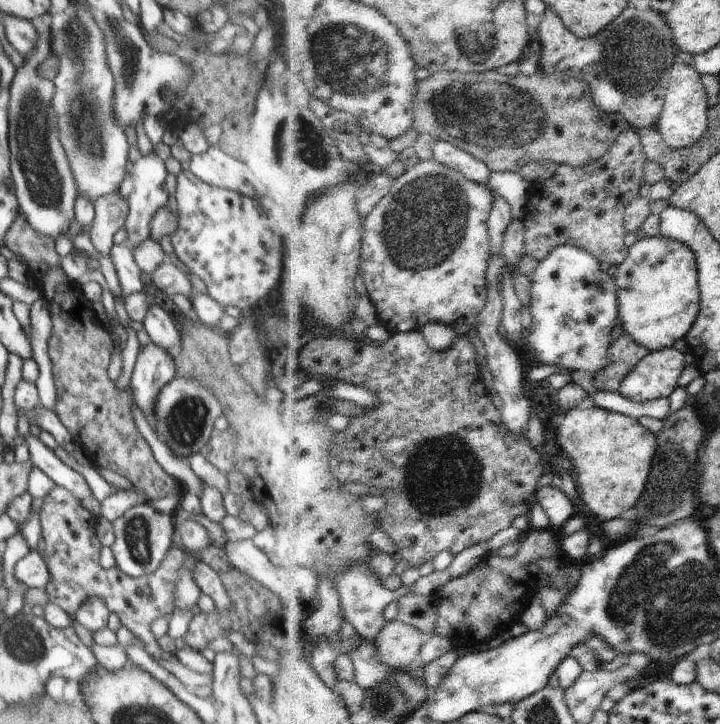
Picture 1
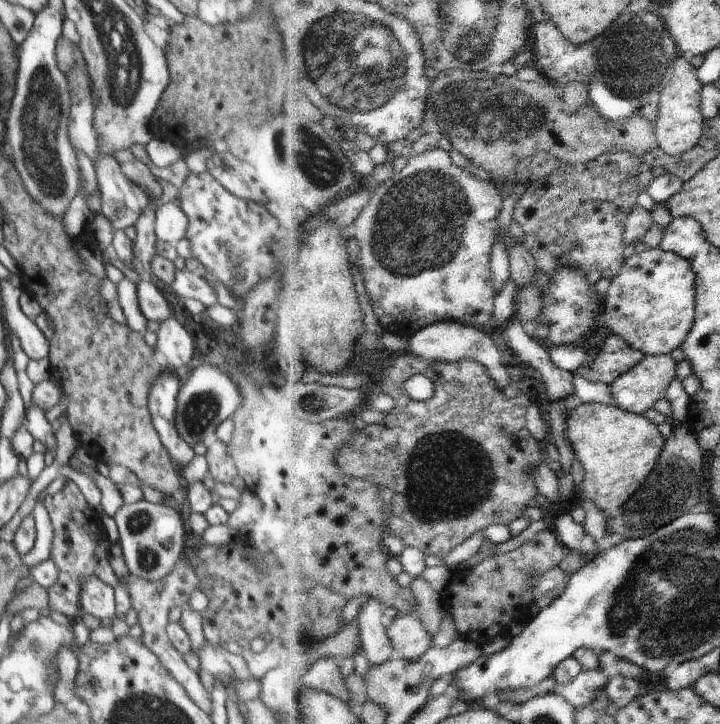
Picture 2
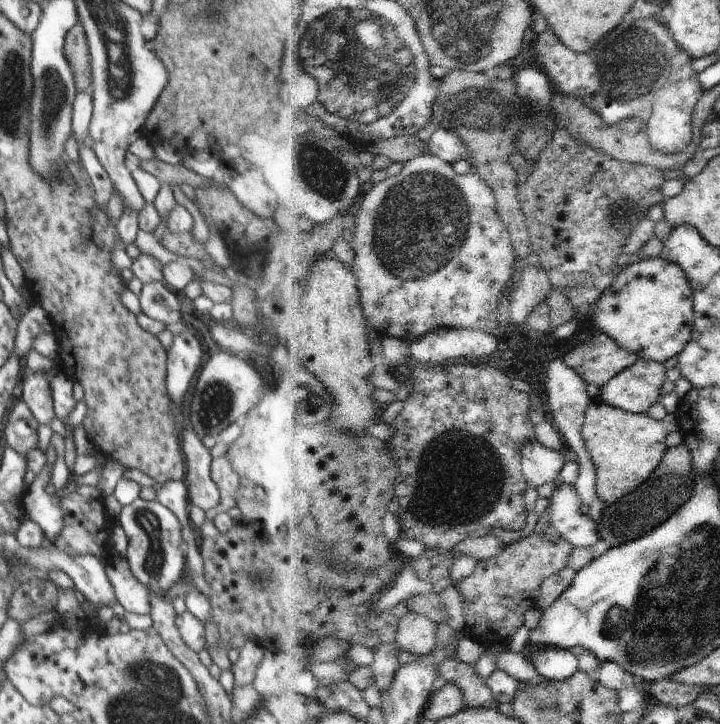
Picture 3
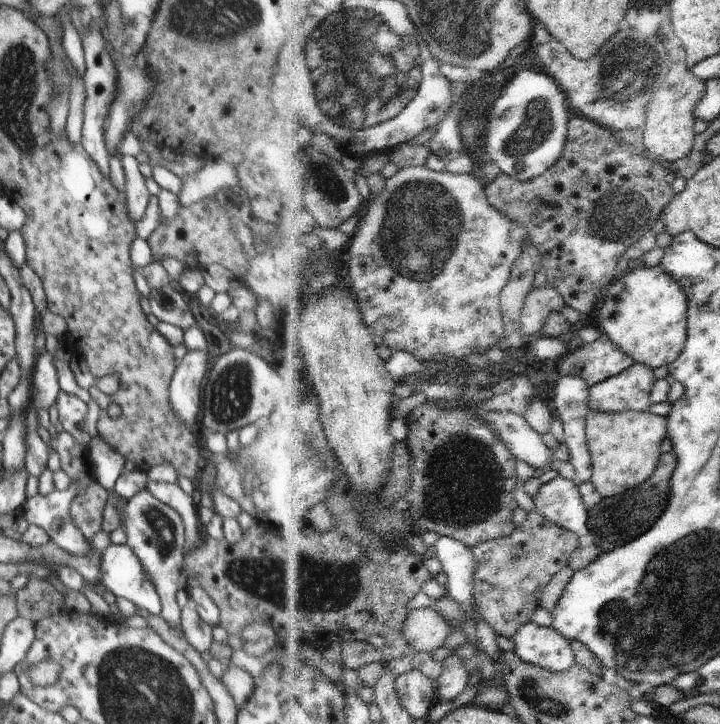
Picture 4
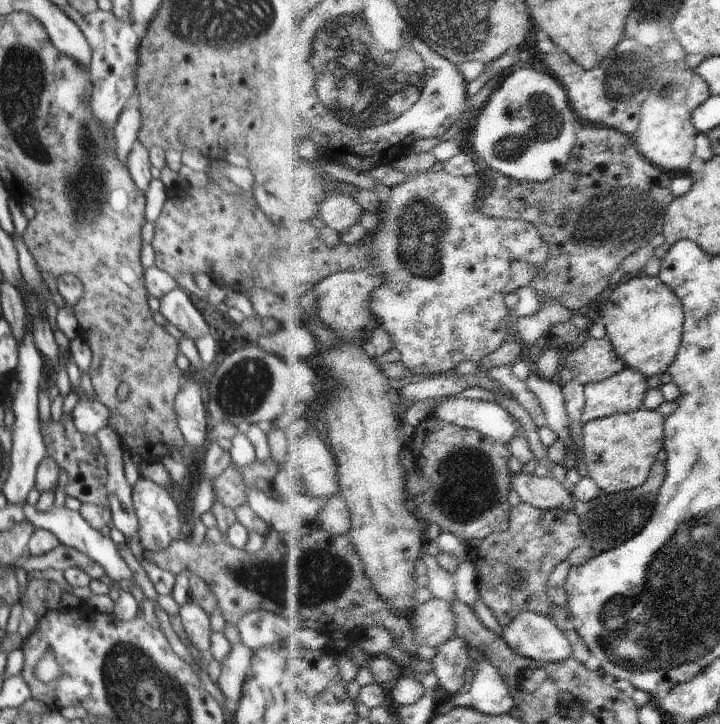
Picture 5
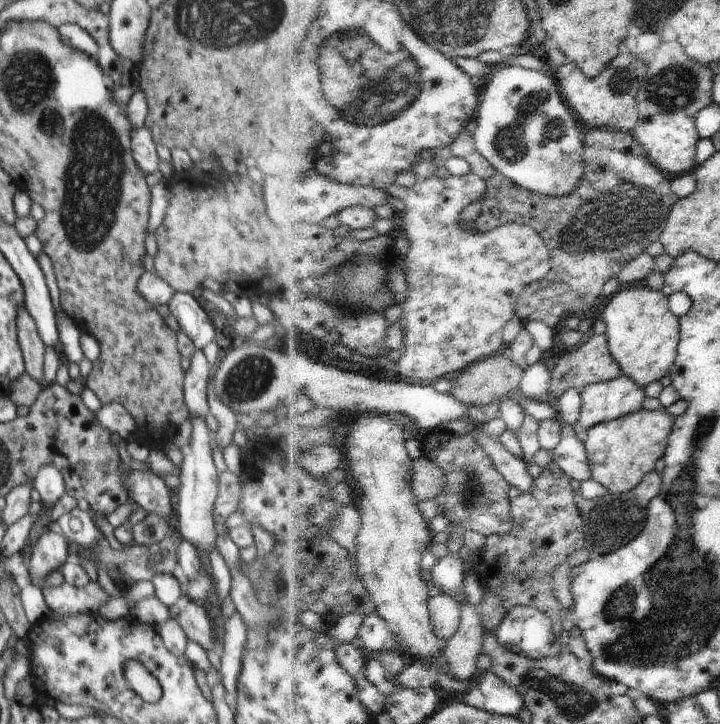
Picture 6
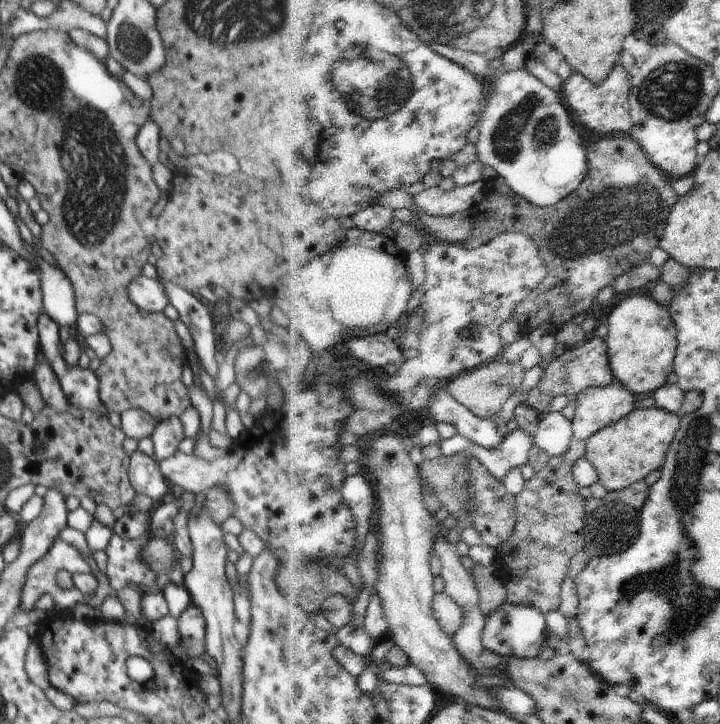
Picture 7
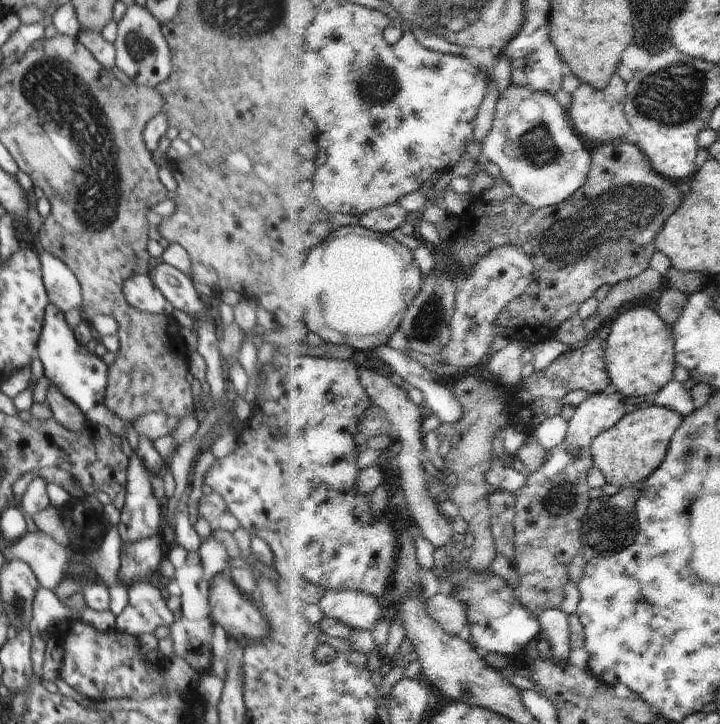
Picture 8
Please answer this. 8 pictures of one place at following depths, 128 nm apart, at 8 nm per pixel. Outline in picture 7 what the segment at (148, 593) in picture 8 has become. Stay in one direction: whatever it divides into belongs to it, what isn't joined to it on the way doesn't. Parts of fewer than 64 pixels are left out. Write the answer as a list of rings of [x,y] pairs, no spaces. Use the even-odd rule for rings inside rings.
[[[57,538],[55,543],[50,547],[50,550],[27,570],[25,581],[21,588],[18,612],[22,613],[25,610],[26,614],[30,613],[31,610],[34,610],[37,600],[46,593],[53,596],[53,601],[55,602],[54,606],[56,606],[56,608],[62,608],[62,611],[66,610],[68,612],[71,612],[73,606],[78,603],[88,603],[91,607],[98,610],[102,604],[102,601],[107,599],[108,595],[116,593],[116,595],[119,596],[119,599],[122,601],[122,605],[124,605],[126,609],[125,615],[121,620],[122,624],[149,625],[149,622],[144,617],[144,613],[142,613],[142,609],[146,606],[146,597],[141,590],[138,588],[136,589],[135,587],[126,587],[114,591],[109,584],[106,574],[101,572],[96,560],[92,555],[88,555],[84,558],[79,548],[60,540],[60,538]],[[59,570],[65,570],[71,574],[85,572],[94,573],[94,576],[98,581],[98,588],[96,588],[96,592],[94,592],[92,596],[86,596],[83,595],[76,587],[68,590],[61,589],[56,582],[57,572]]]

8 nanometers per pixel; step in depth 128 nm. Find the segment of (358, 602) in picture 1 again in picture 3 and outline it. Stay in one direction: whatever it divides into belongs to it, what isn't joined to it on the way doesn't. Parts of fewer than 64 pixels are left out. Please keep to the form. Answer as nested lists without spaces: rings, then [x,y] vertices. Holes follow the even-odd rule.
[[[386,643],[376,649],[377,657],[373,664],[377,687],[386,693],[392,688],[397,672],[402,666],[396,643]]]

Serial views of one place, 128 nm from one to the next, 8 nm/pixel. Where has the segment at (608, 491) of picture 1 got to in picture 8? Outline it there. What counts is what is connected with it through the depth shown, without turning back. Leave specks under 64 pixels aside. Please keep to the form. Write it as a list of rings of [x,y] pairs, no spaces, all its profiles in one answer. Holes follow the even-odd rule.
[[[655,404],[627,414],[614,428],[593,442],[591,449],[595,466],[603,470],[604,476],[617,487],[641,486],[661,468],[669,454],[674,435],[685,420],[685,414],[666,405]]]

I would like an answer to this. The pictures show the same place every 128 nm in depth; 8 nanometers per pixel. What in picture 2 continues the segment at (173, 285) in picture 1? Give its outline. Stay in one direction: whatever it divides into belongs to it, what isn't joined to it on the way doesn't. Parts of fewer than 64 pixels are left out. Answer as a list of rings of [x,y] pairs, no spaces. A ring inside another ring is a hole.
[[[177,270],[174,282],[170,285],[178,298],[185,300],[194,298],[200,300],[206,307],[218,300],[218,293],[200,271]]]

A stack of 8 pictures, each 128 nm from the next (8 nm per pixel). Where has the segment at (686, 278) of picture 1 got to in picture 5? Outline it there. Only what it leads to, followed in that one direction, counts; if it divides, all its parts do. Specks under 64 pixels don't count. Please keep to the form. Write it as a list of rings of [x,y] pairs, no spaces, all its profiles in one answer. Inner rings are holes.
[[[630,277],[624,284],[614,287],[605,298],[607,307],[602,317],[608,334],[613,338],[616,352],[628,367],[637,368],[648,378],[664,376],[677,361],[685,338],[685,302],[679,294],[660,277]]]

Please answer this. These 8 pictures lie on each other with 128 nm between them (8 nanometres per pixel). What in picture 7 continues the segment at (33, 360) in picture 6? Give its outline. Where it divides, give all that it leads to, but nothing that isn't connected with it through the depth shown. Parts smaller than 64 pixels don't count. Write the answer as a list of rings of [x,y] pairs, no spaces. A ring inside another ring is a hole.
[[[40,350],[35,365],[34,378],[46,406],[53,408],[56,412],[65,413],[70,402],[62,390],[58,377],[54,374],[49,362],[43,357]]]

